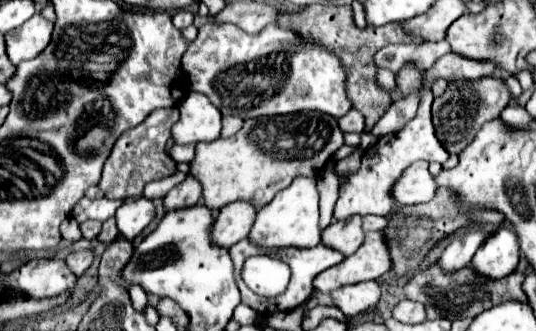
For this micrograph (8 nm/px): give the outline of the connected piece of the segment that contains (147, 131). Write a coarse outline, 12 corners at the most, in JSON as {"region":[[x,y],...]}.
{"region":[[178,109],[150,113],[122,133],[98,187],[110,199],[142,197],[170,177],[166,153]]}

